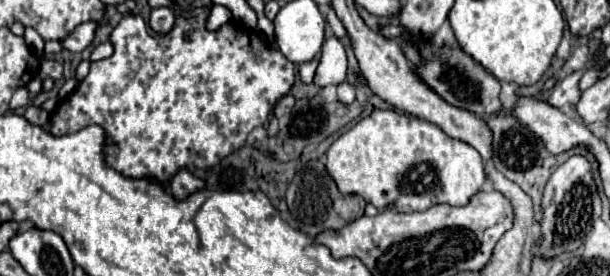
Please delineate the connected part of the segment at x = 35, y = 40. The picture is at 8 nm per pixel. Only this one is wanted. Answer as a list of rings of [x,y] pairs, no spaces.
[[[25,28],[25,40],[27,40],[27,44],[29,44],[37,54],[43,54],[43,44],[45,44],[45,40],[43,40],[33,28]]]

